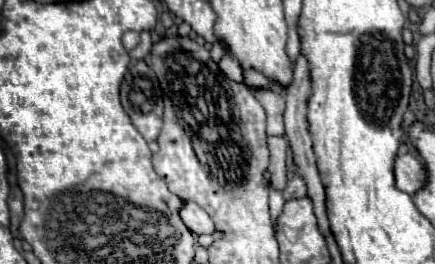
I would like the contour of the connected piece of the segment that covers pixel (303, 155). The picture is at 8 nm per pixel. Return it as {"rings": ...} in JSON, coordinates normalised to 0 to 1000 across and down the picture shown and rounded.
{"rings":[[[701,205],[683,212],[678,235],[678,273],[674,273],[674,311],[655,356],[655,523],[669,545],[674,591],[678,591],[678,621],[683,621],[683,659],[692,659],[706,689],[706,742],[720,758],[724,780],[724,811],[733,833],[733,871],[752,894],[756,871],[756,833],[752,833],[752,803],[747,803],[747,712],[729,644],[729,606],[724,606],[724,576],[720,576],[720,530],[715,530],[715,500],[710,500],[710,462],[706,462],[706,386],[715,371],[715,280],[710,280],[710,235],[701,220]]]}

